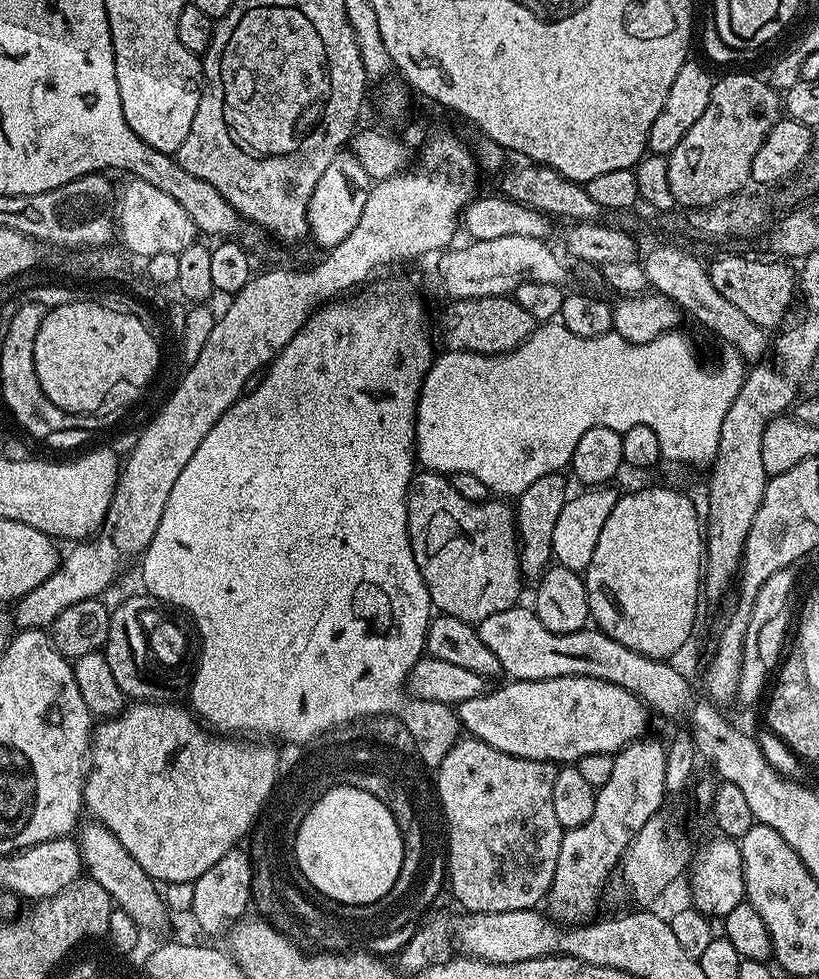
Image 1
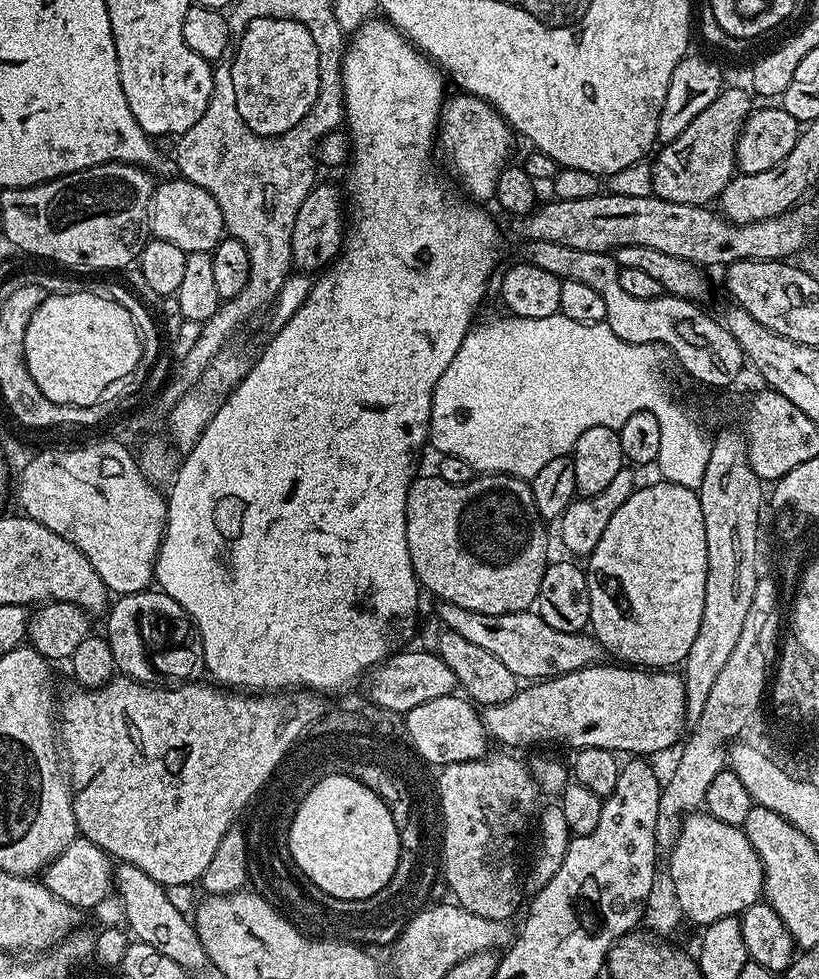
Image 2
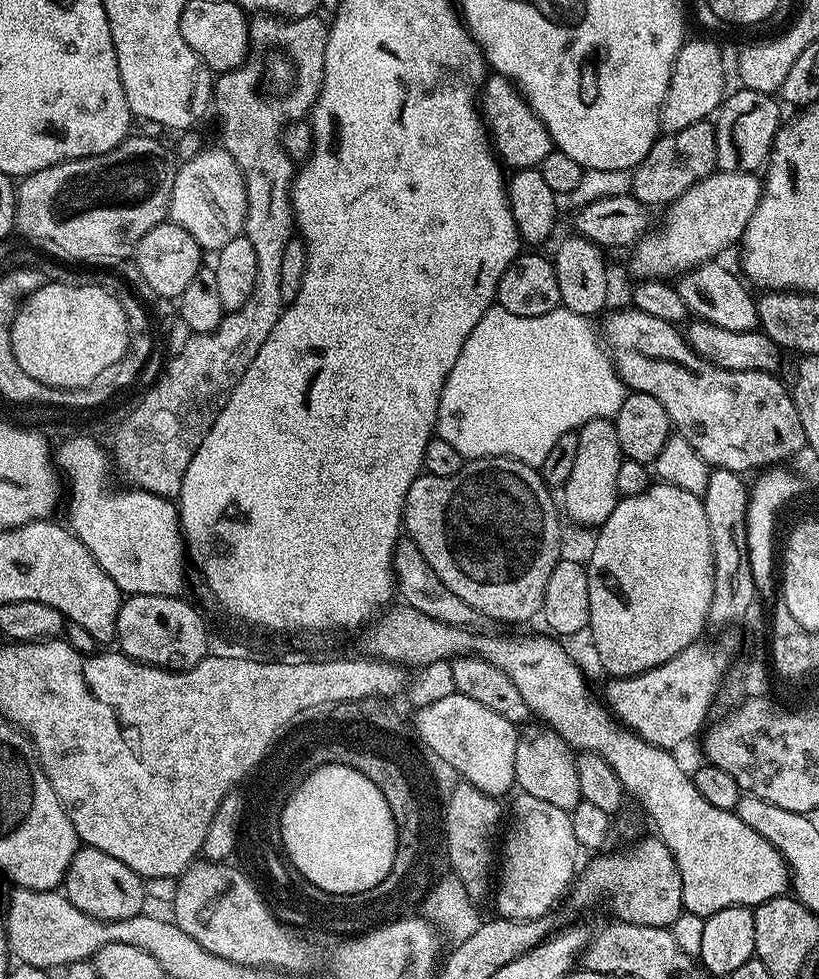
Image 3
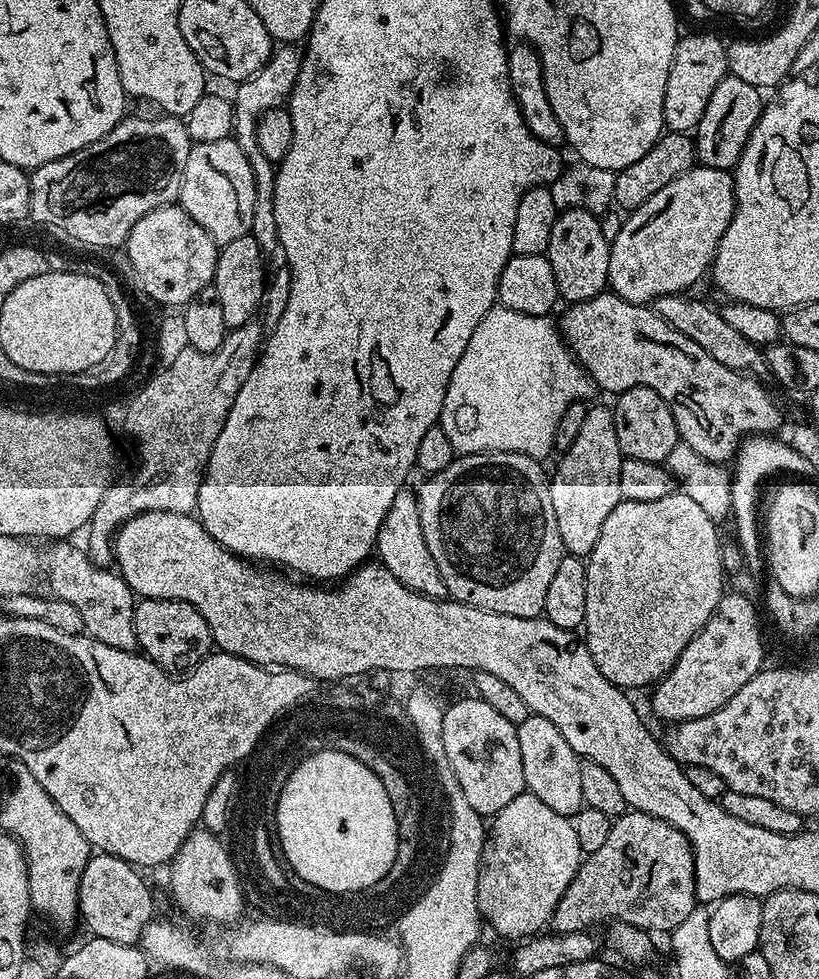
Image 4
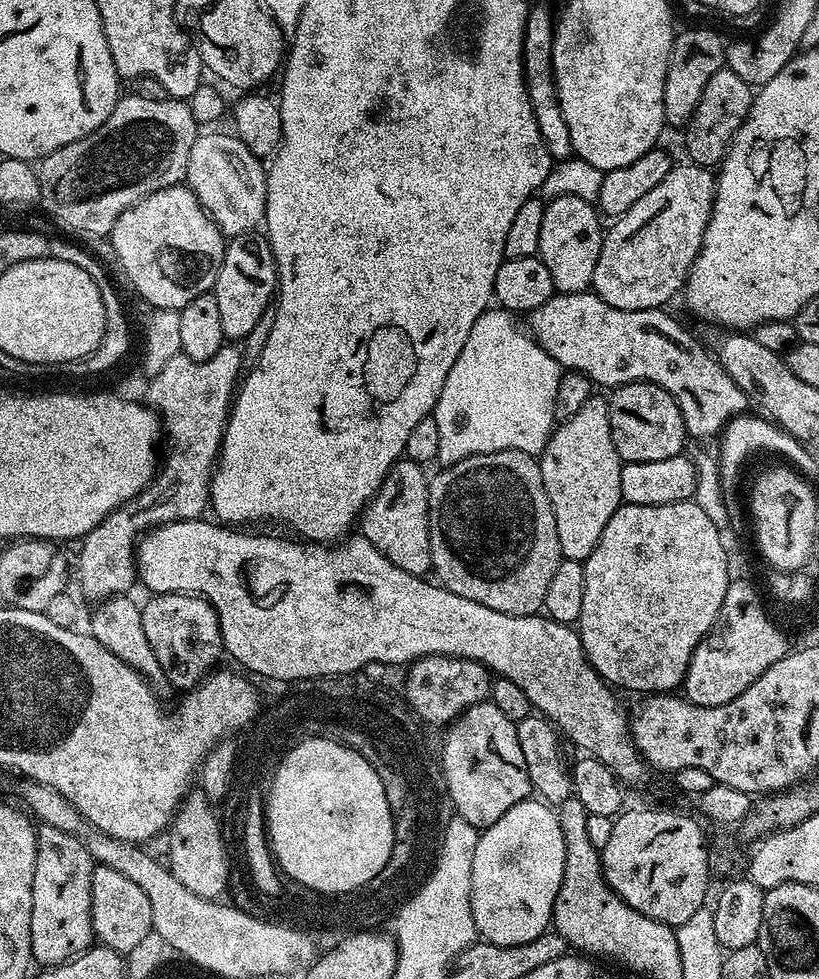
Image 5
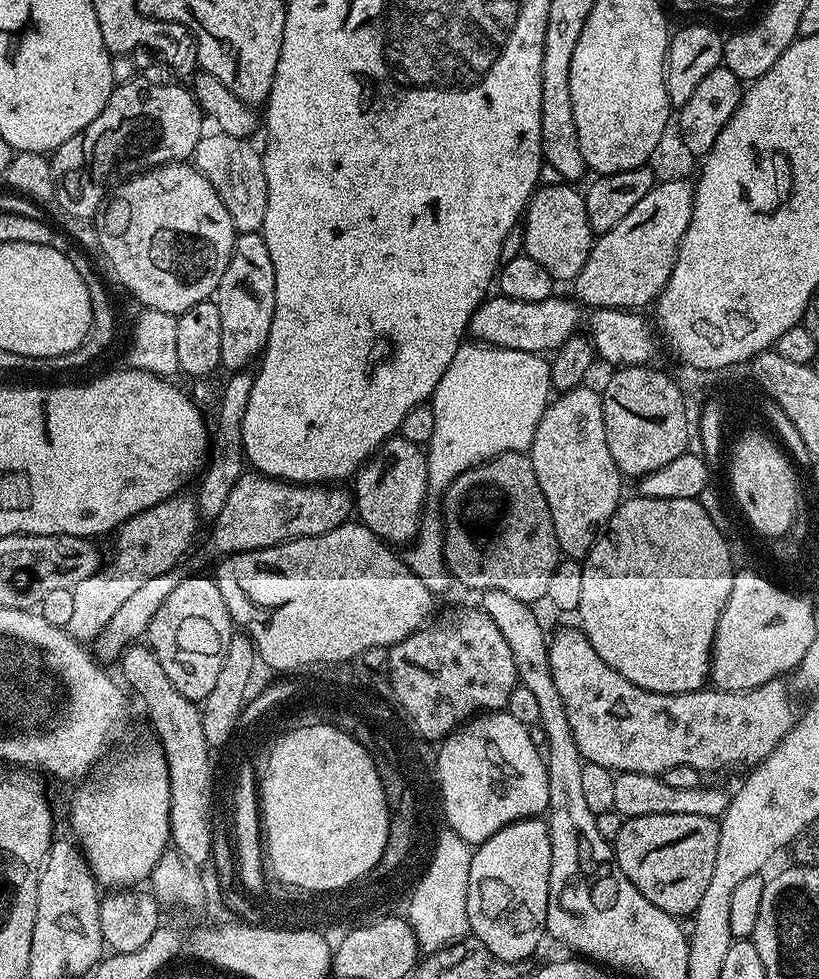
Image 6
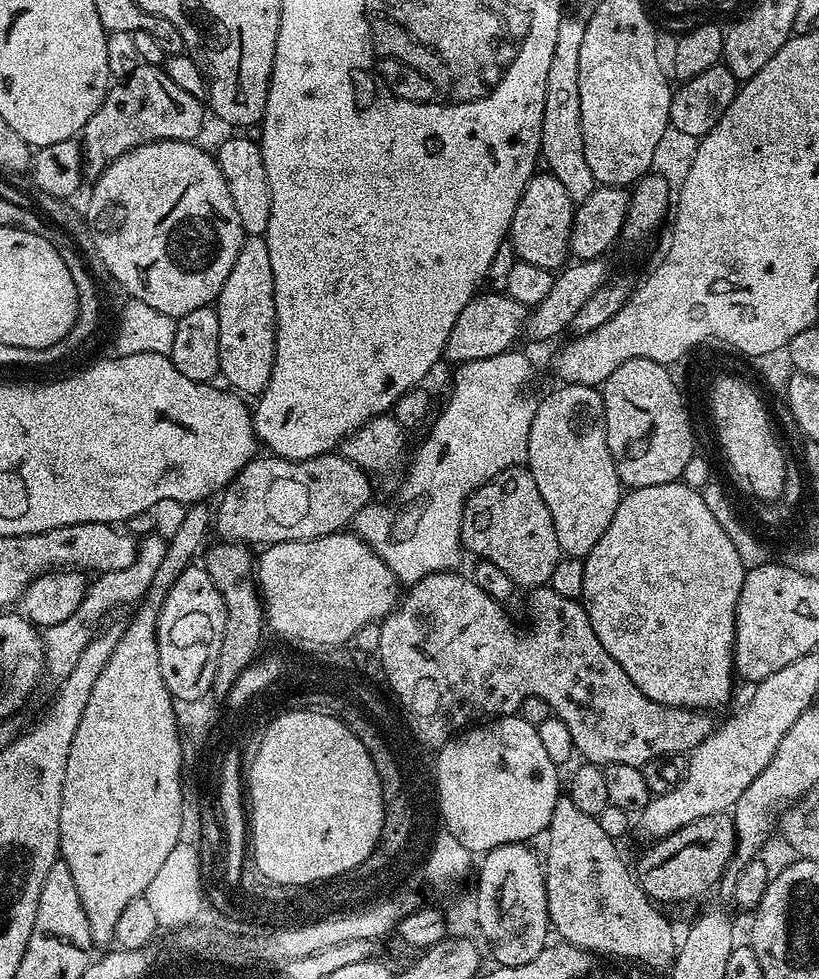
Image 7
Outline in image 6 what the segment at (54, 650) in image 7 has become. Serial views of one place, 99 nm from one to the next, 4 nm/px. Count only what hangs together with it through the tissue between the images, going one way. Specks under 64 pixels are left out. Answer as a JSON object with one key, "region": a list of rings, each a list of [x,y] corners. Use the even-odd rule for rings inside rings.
{"region":[[[179,492],[125,520],[114,536],[116,548],[111,557],[116,559],[116,564],[105,563],[90,578],[78,582],[76,585],[80,592],[72,589],[74,611],[70,613],[70,622],[66,629],[69,635],[81,642],[95,641],[96,635],[106,626],[106,622],[114,618],[115,612],[147,580],[158,574],[166,574],[166,570],[184,560],[193,547],[192,535],[196,532],[198,515],[195,497]]]}

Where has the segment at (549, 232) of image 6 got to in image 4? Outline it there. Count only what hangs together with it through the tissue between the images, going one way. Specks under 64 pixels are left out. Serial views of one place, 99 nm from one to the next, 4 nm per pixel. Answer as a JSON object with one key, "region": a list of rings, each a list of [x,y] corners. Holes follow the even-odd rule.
{"region":[[[566,208],[557,215],[550,233],[547,258],[554,270],[559,299],[568,304],[586,302],[608,288],[610,236],[600,225],[601,217],[581,208]]]}

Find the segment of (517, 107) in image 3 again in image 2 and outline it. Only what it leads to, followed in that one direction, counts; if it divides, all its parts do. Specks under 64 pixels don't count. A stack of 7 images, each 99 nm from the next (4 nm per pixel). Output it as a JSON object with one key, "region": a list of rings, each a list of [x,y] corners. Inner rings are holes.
{"region":[[[469,92],[449,95],[443,110],[440,111],[438,125],[438,148],[444,151],[450,167],[456,171],[460,184],[473,201],[488,202],[496,194],[499,175],[510,164],[512,156],[512,139],[514,133],[502,118],[502,114],[490,102],[472,96]]]}

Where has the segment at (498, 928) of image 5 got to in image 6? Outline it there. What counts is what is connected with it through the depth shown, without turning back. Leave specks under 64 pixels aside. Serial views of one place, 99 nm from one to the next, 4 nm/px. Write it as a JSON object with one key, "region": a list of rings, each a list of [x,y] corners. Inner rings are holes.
{"region":[[[528,817],[525,820],[516,820],[512,824],[508,824],[502,830],[492,835],[486,842],[480,844],[474,851],[471,858],[470,866],[470,882],[467,883],[467,918],[468,925],[473,937],[480,940],[484,946],[496,958],[502,961],[514,961],[516,963],[523,963],[527,961],[538,948],[542,938],[544,939],[547,928],[545,926],[546,920],[546,906],[549,904],[549,870],[550,870],[550,838],[547,823],[539,817]]]}

